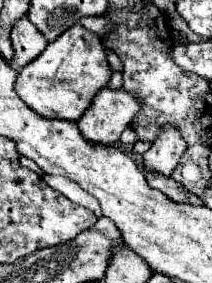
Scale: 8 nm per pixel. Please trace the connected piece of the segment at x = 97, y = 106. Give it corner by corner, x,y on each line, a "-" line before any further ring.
105,86
97,92
91,106
85,110
77,124
87,140
115,144
133,116
139,114
139,110
141,98
137,98
137,94
127,92
125,88
111,90

